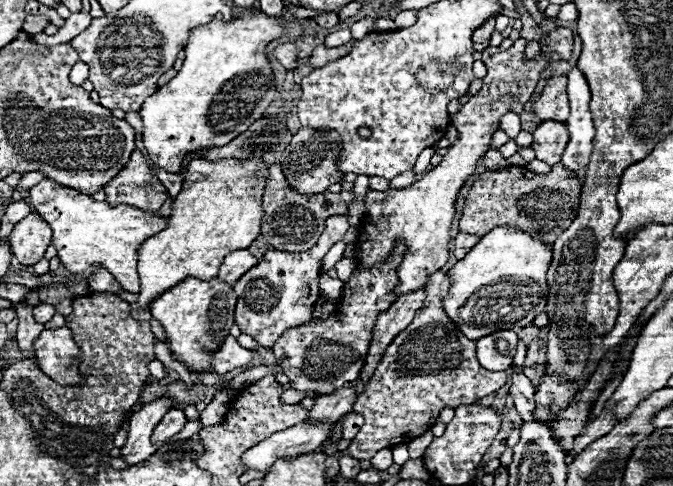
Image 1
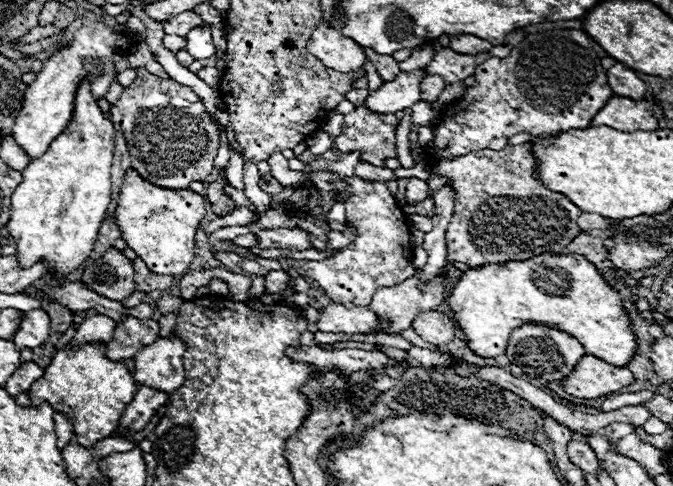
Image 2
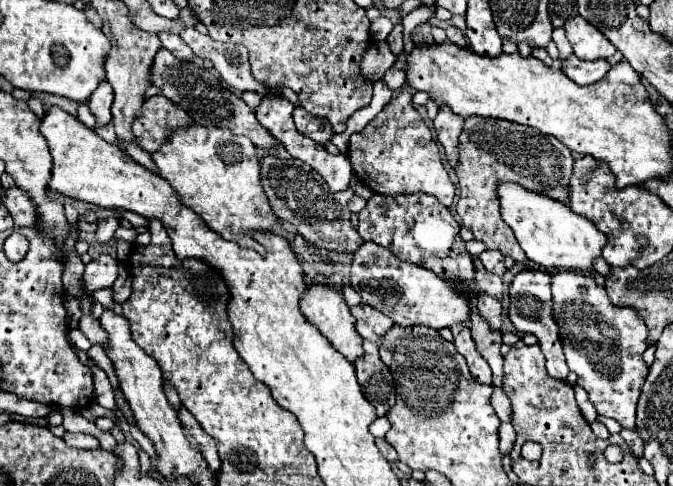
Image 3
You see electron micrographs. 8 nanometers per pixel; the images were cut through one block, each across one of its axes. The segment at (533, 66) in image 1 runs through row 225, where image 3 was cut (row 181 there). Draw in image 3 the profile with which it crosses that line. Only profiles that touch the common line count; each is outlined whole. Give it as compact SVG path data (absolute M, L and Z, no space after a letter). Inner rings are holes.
M400 92L372 122L366 124L362 132L350 136L348 158L356 178L382 196L408 196L414 192L426 192L436 196L444 206L454 202L456 186L450 182L432 130L414 108L410 92Z

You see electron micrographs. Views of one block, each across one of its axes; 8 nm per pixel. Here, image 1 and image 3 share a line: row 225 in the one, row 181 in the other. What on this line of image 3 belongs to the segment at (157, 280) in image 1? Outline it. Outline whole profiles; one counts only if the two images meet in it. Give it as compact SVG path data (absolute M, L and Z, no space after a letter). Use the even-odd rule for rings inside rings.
M190 126L186 132L174 132L174 136L152 154L152 160L156 162L160 176L180 194L180 200L214 232L242 248L264 252L256 234L274 228L278 218L262 192L256 146L248 138L236 136L224 128Z

